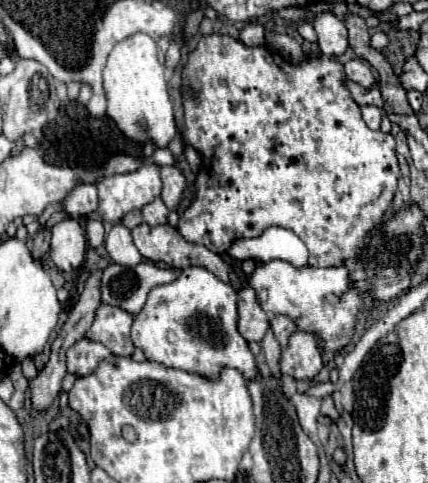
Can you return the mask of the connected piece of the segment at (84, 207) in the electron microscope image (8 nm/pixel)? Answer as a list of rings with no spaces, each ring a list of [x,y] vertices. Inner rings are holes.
[[[93,184],[77,186],[65,200],[65,212],[71,214],[73,218],[95,212],[95,206],[97,206],[97,196]]]

